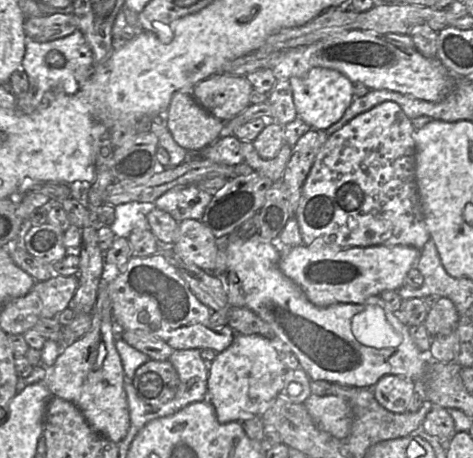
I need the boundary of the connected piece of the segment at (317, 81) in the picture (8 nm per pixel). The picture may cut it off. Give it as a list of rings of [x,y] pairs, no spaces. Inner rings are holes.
[[[315,67],[304,77],[288,80],[298,117],[315,130],[326,130],[339,121],[354,99],[354,83],[337,70]]]

